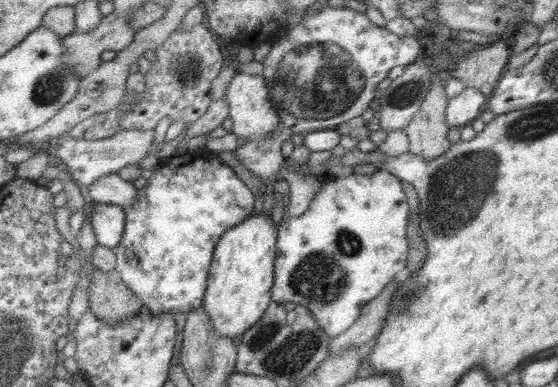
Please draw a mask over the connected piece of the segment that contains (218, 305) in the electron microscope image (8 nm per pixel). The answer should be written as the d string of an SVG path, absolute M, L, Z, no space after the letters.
M262 212L246 215L239 223L231 226L223 235L219 236L213 250L201 307L212 321L213 330L220 336L232 338L240 336L262 316L264 309L270 304L276 241L277 224L272 222L270 214Z

